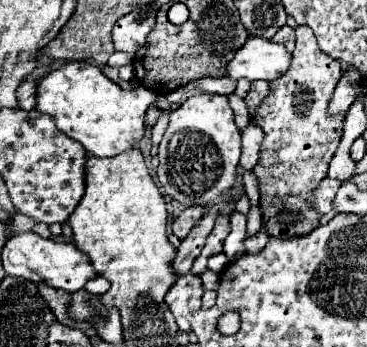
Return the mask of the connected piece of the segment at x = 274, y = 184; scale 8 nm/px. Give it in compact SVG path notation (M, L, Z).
M298 25L292 65L284 77L270 81L270 93L254 117L254 123L266 133L254 173L260 183L264 229L272 237L300 237L318 227L320 215L310 209L306 197L326 177L328 161L332 159L342 135L344 115L330 117L326 113L328 101L340 77L340 63L320 51L308 25Z

